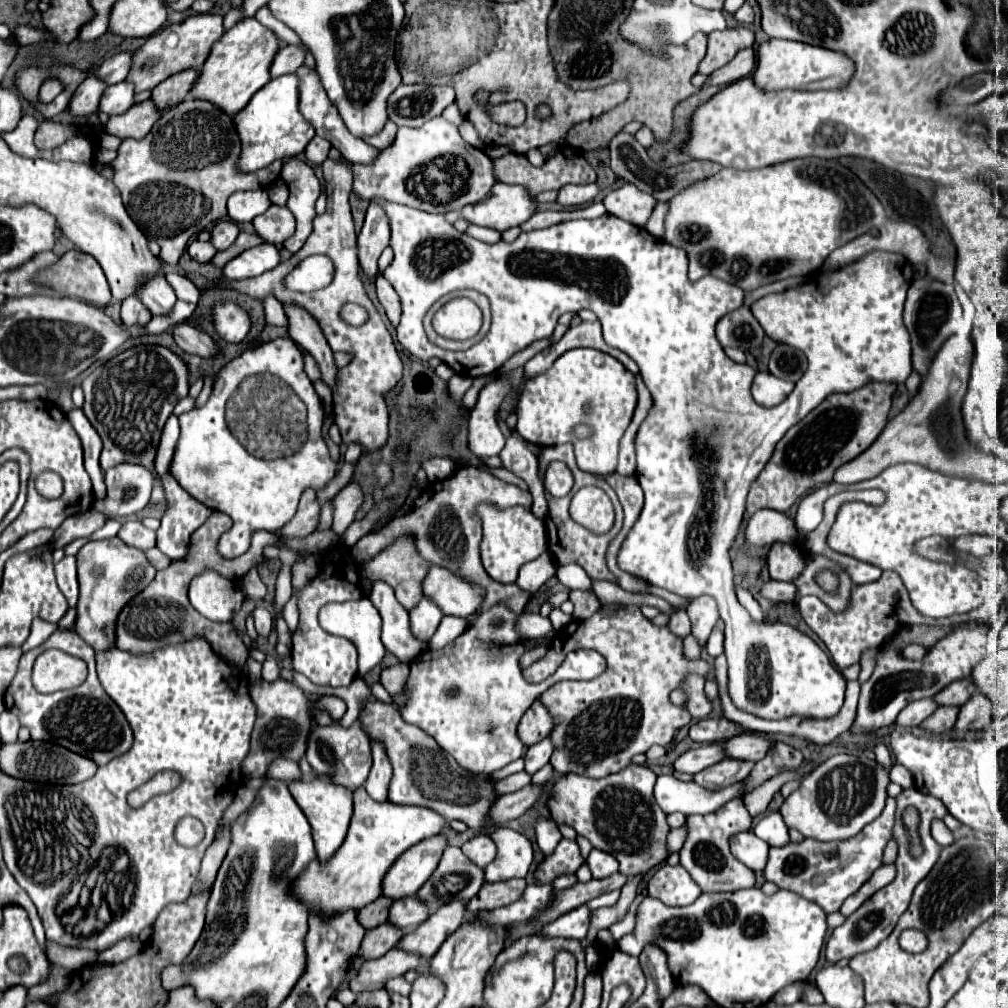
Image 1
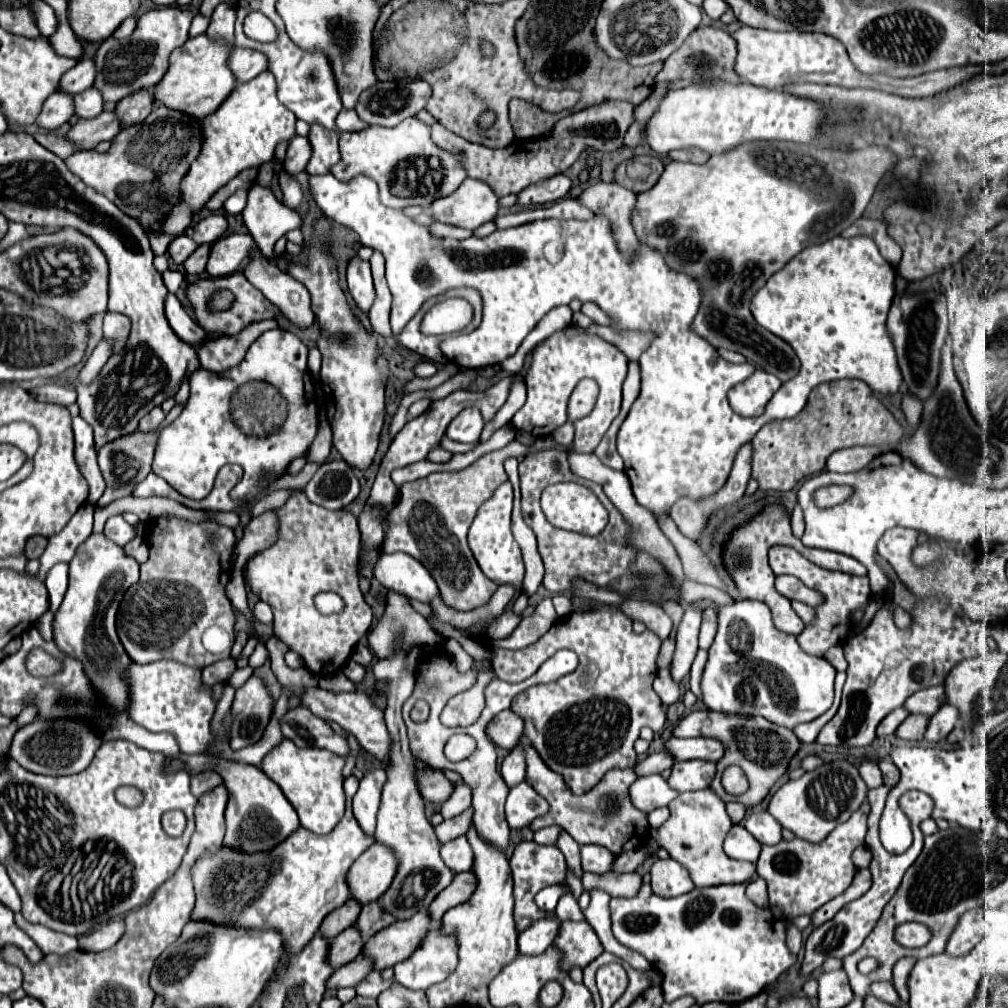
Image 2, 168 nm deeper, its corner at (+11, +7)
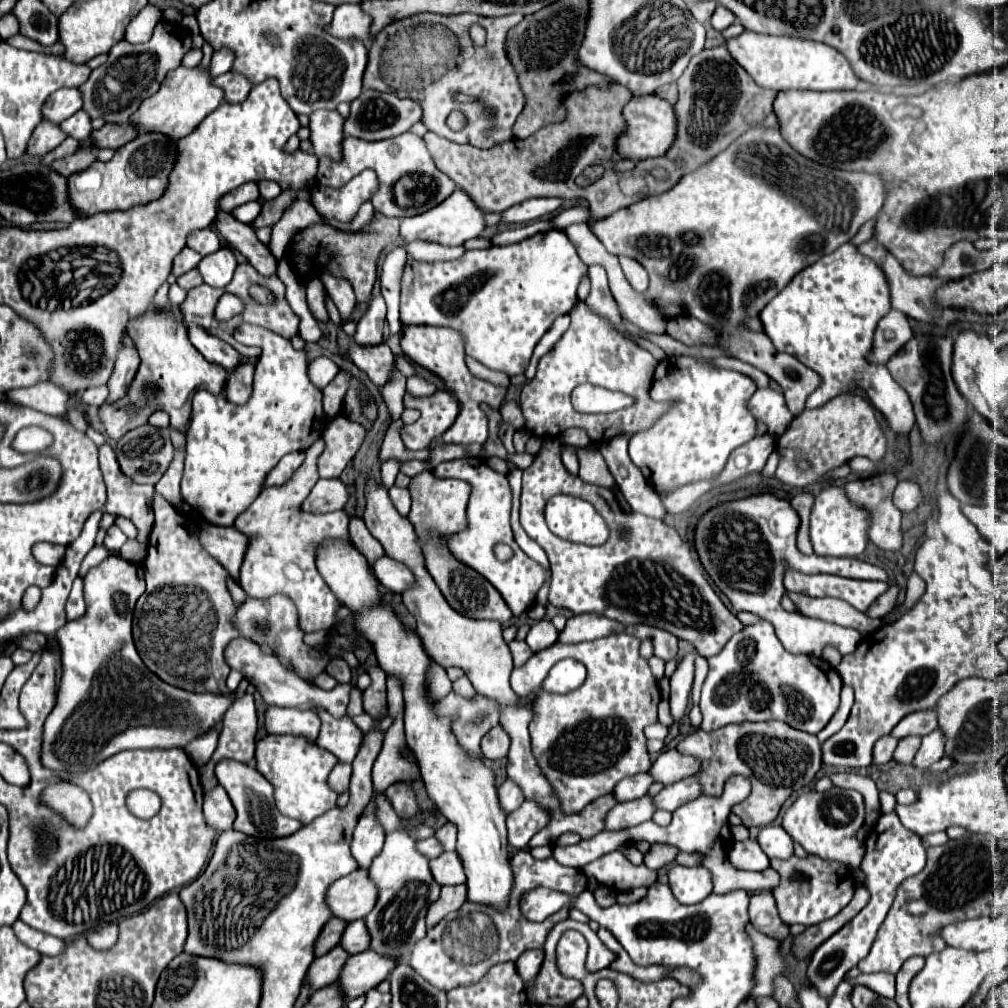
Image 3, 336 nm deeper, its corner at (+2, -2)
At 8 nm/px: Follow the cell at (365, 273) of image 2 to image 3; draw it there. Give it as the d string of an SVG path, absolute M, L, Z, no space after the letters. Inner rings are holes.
M378 296L368 304L366 314L358 322L358 330L352 336L354 342L356 344L380 344L384 340L384 334L382 334L384 320L386 320L386 304L382 296Z

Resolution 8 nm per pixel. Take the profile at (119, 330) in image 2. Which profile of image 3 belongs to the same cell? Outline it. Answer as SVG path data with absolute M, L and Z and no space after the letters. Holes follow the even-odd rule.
M124 346L116 358L116 366L112 372L112 378L108 382L108 400L106 404L114 404L128 392L128 384L132 384L132 376L136 376L136 368L140 364L138 352L132 346Z

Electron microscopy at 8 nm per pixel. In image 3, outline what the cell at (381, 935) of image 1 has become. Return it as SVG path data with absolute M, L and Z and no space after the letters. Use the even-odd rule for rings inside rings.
M336 946L322 958L314 958L314 964L306 972L306 984L312 984L312 990L330 986L332 982L338 980L346 958L348 958L348 954L340 946Z

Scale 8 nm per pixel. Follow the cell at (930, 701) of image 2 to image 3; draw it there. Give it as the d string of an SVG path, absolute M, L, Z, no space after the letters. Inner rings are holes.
M928 710L928 712L914 712L912 716L906 716L904 720L900 720L900 724L896 724L896 728L890 734L896 736L896 740L900 740L906 736L926 736L936 728L938 728L936 712Z

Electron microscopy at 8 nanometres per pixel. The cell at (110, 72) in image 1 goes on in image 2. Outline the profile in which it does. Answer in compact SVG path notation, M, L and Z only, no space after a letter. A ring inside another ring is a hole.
M81 59L81 61L77 61L77 65L71 71L67 71L63 75L63 81L61 81L59 89L77 95L79 91L85 91L93 85L95 75L97 75L95 59Z

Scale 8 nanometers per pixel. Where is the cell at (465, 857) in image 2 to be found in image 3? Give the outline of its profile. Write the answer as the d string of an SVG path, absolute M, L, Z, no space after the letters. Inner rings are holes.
M444 852L442 856L430 860L430 868L432 868L432 876L438 884L464 884L466 876L464 876L464 868L462 862L458 858L456 852Z

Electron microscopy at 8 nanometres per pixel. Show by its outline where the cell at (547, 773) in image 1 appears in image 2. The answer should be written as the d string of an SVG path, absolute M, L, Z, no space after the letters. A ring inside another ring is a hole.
M521 781L519 785L509 789L505 815L511 829L521 829L529 825L535 817L541 817L543 813L547 813L547 809L549 809L547 801L541 795L537 795L527 781Z

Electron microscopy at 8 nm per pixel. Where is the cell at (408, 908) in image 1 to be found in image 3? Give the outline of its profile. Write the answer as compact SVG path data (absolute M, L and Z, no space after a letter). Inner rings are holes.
M356 920L350 922L348 928L344 928L344 936L340 938L340 946L348 952L348 954L358 954L364 952L370 944L370 934L364 926L364 920Z

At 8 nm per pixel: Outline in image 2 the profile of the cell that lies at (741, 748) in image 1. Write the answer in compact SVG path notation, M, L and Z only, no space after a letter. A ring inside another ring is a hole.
M673 737L667 741L665 747L679 761L689 761L689 759L719 761L725 755L723 743L717 739L711 739L711 737L695 737L695 739Z

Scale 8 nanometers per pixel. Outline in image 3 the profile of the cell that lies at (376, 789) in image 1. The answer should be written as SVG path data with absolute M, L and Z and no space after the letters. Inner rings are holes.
M376 814L360 816L350 844L350 852L358 868L368 868L374 856L380 854L382 844L384 844L384 830L376 822Z

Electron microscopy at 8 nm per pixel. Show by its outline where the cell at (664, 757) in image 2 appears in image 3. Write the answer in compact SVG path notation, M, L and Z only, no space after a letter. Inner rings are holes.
M636 774L636 776L628 776L624 780L620 780L616 784L616 788L612 790L612 796L616 796L616 802L628 802L628 800L636 800L640 796L646 796L648 786L654 780L648 774Z

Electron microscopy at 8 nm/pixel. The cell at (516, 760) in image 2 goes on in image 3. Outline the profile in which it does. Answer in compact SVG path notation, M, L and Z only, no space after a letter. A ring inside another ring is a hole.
M506 780L498 788L498 802L500 802L500 808L504 810L504 814L510 814L524 802L524 796L522 796L520 788L512 780Z

